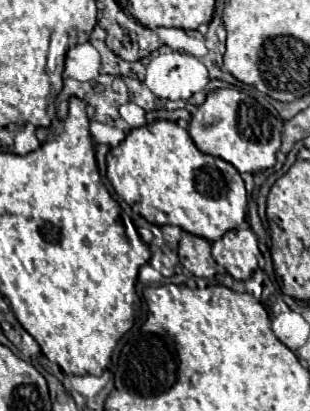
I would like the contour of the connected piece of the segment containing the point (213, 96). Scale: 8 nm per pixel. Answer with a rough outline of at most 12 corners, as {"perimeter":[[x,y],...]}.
{"perimeter":[[237,88],[209,92],[187,130],[241,174],[275,166],[283,122]]}

